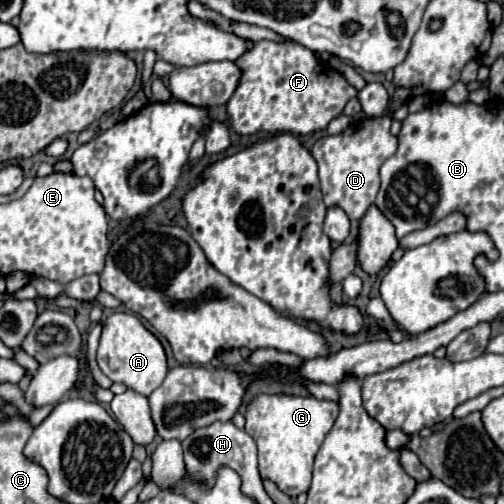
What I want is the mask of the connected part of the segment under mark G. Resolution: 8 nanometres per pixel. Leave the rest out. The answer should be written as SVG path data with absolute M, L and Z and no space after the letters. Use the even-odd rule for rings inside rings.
M257 395L245 409L245 431L255 439L259 451L259 473L295 499L311 485L313 459L339 415L337 401L315 399L311 395Z

